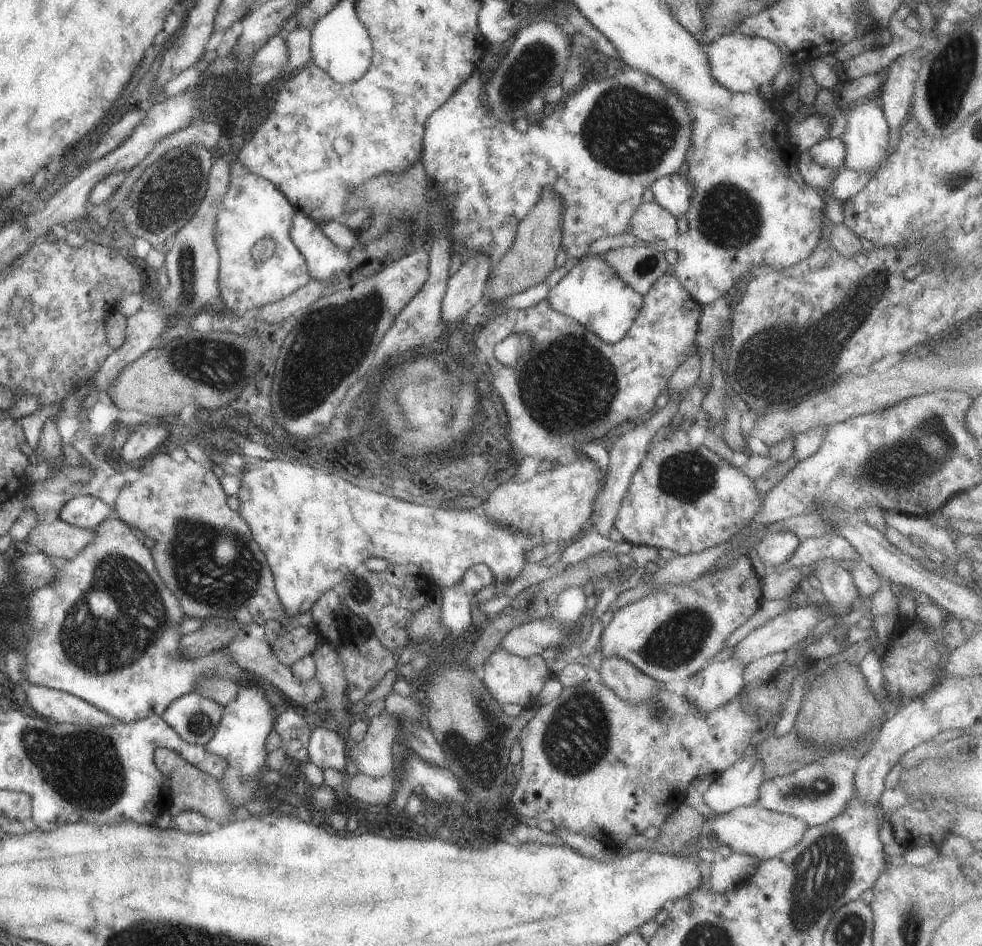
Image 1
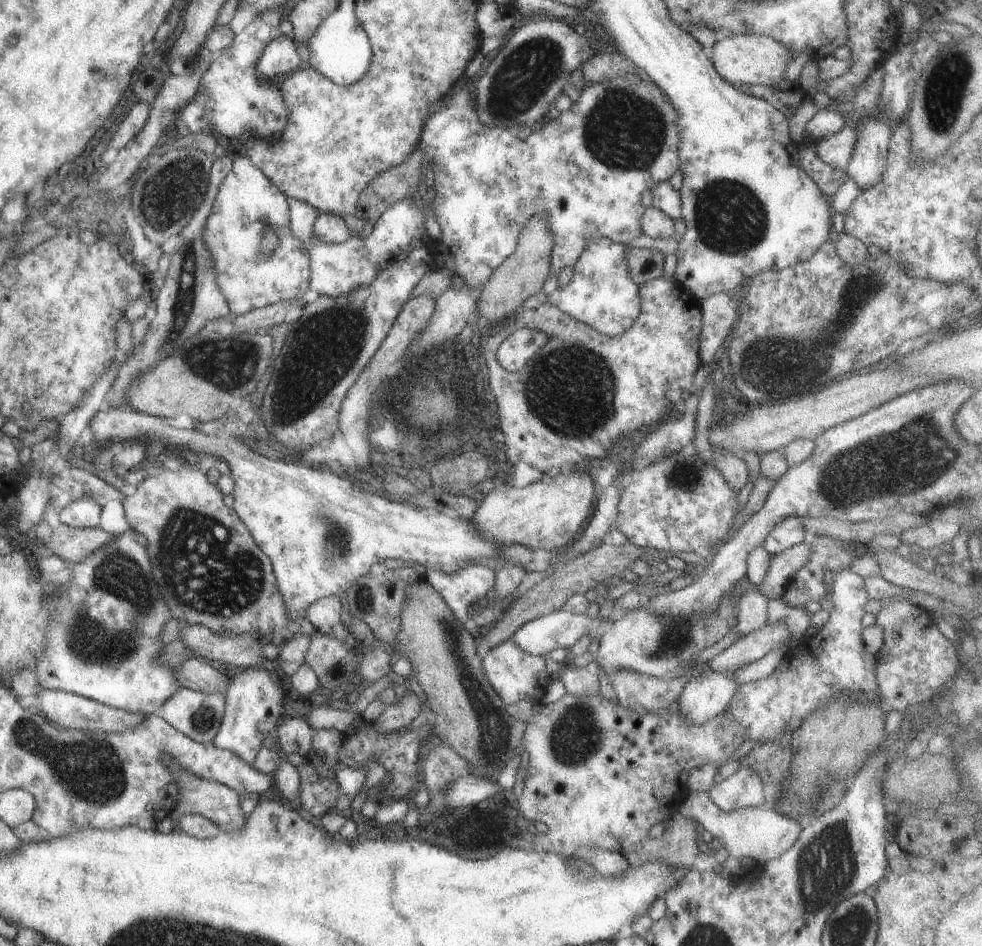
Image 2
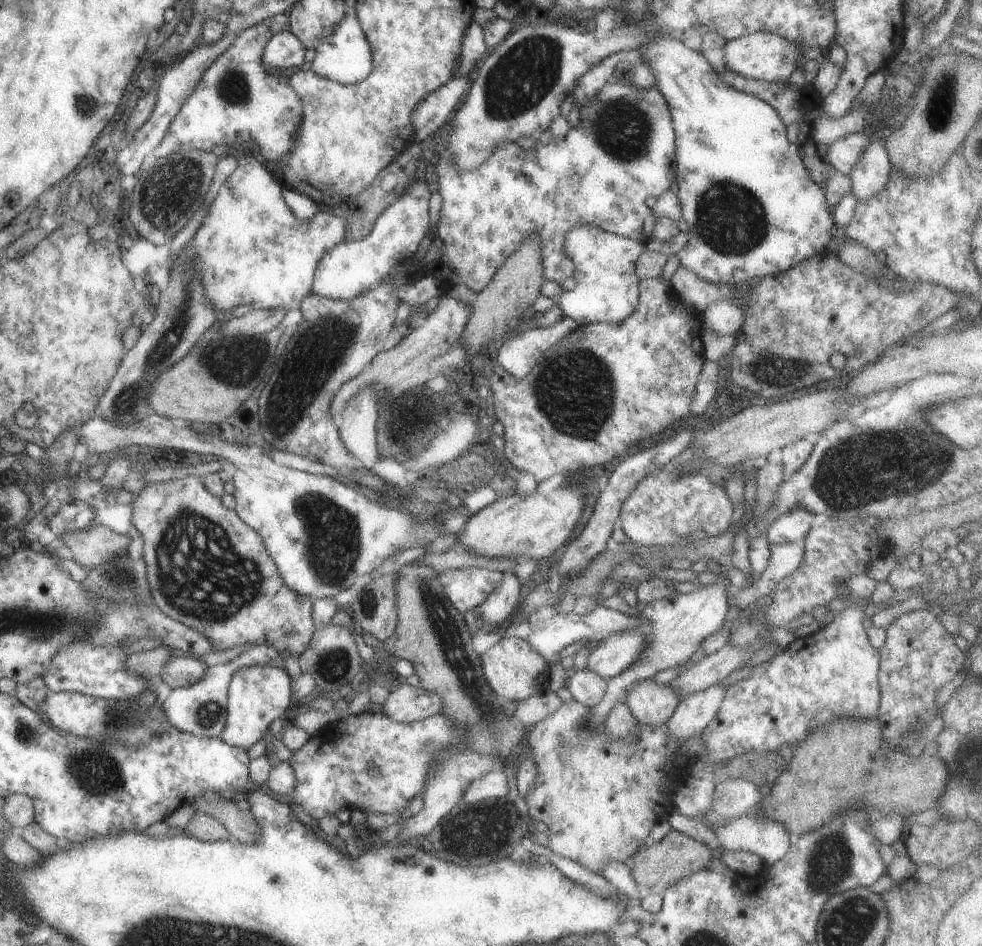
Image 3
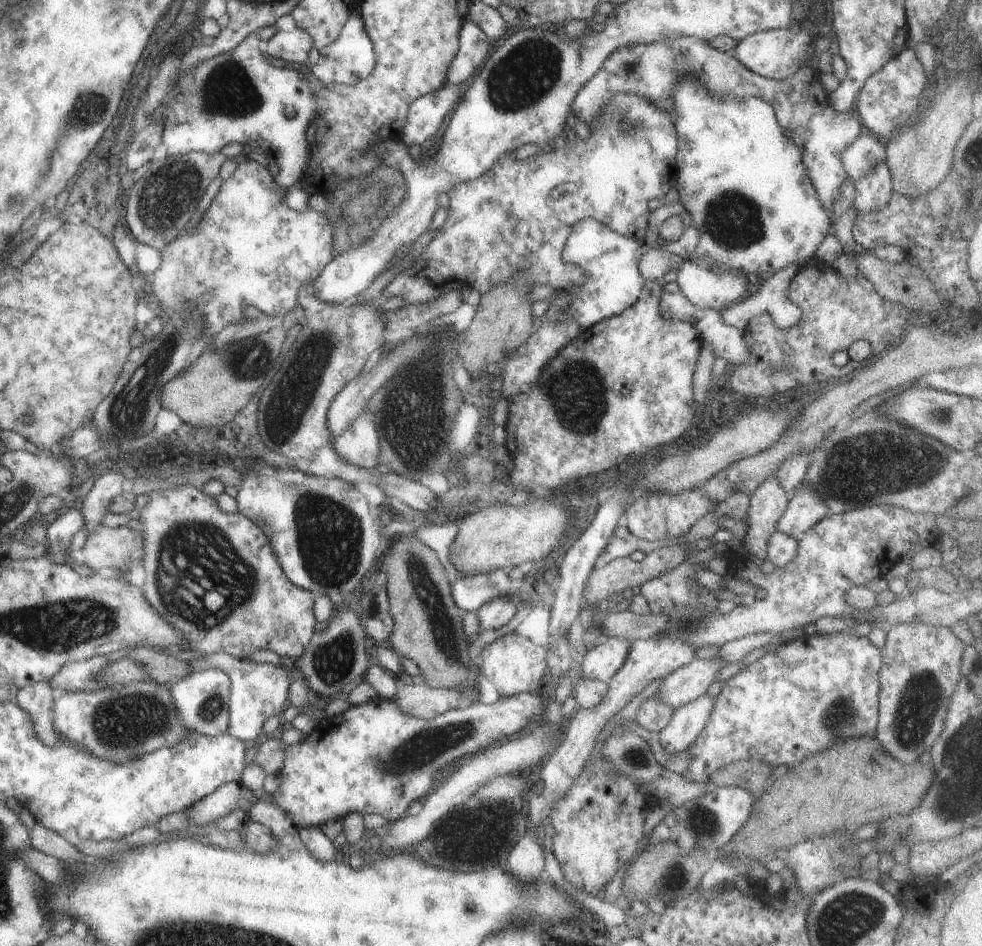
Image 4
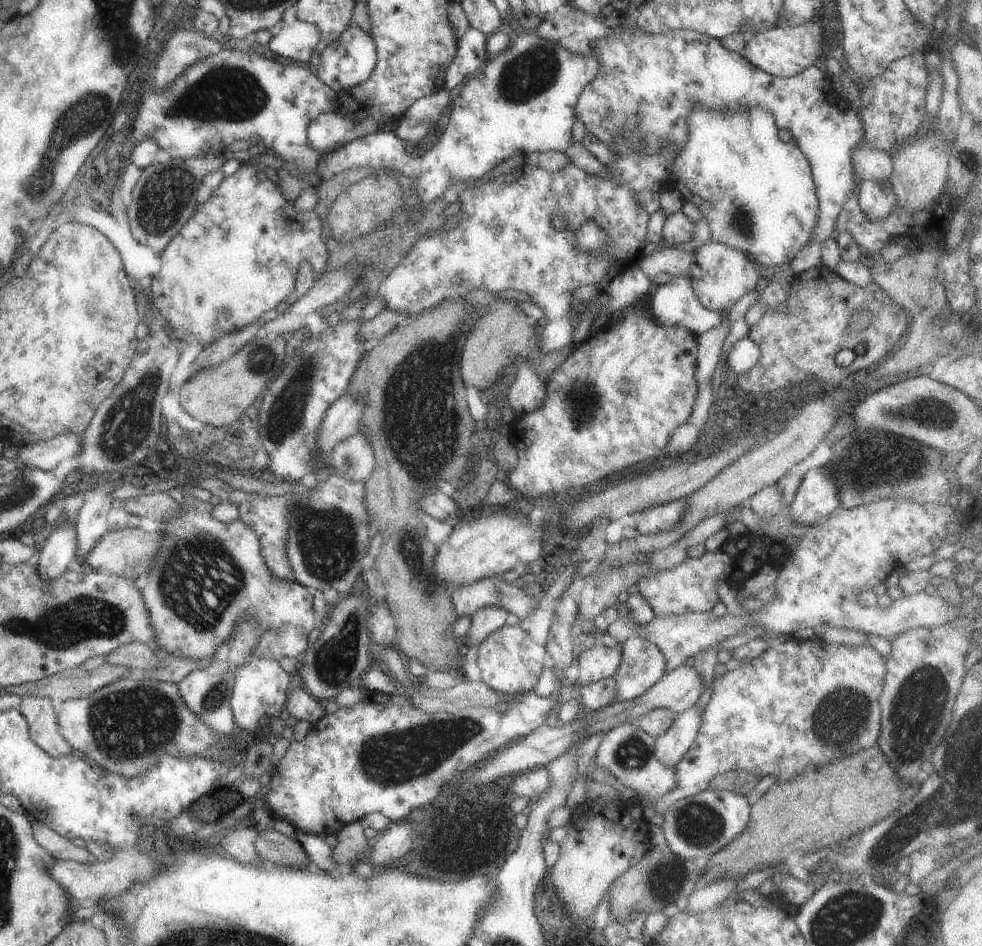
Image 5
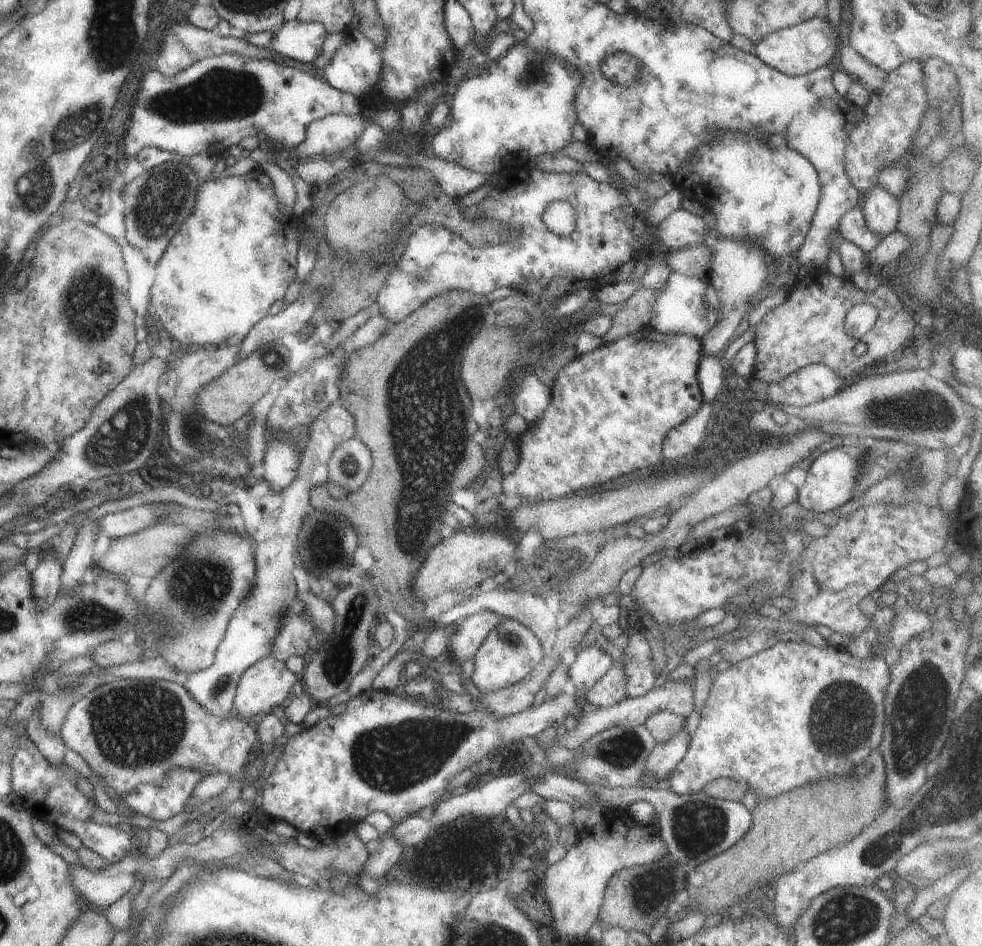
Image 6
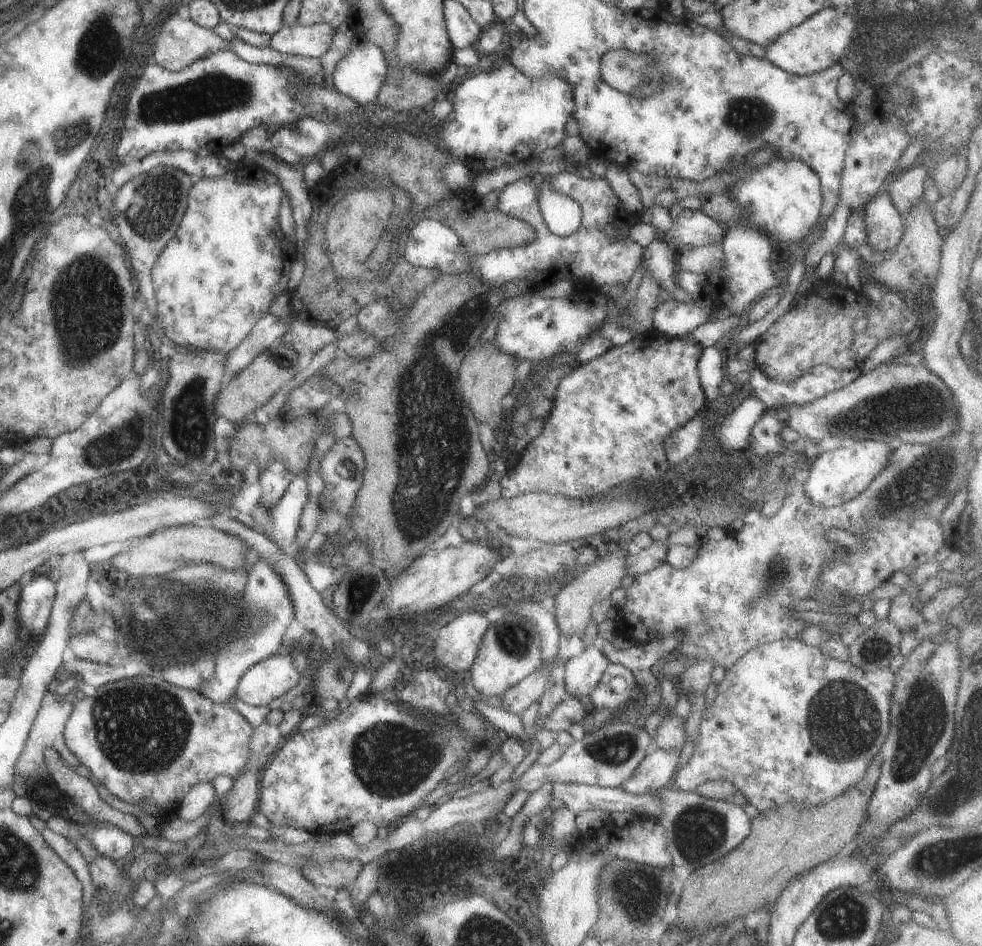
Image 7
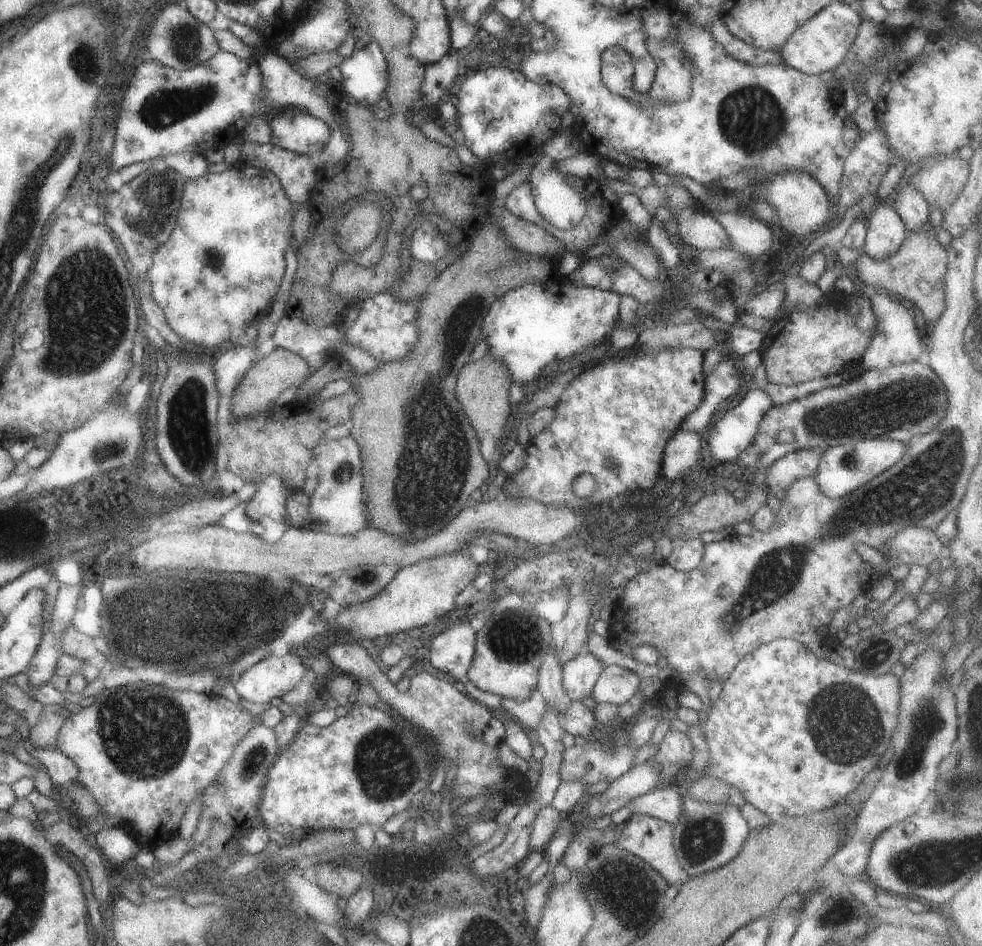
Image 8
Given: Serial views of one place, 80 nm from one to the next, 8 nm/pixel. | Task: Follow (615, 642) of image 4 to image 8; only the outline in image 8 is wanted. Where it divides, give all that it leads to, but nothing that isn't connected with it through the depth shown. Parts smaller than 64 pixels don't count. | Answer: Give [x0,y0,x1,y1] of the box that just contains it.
[561,651,604,701]

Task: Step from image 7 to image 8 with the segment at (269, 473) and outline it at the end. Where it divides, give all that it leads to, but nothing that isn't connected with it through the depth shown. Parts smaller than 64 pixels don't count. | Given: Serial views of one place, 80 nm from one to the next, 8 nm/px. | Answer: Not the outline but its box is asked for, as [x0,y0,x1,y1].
[244,473,289,530]

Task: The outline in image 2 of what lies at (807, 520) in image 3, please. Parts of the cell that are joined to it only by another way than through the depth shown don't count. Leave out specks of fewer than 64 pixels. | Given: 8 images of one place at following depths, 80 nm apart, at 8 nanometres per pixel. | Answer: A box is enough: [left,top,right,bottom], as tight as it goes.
[760,517,808,556]

